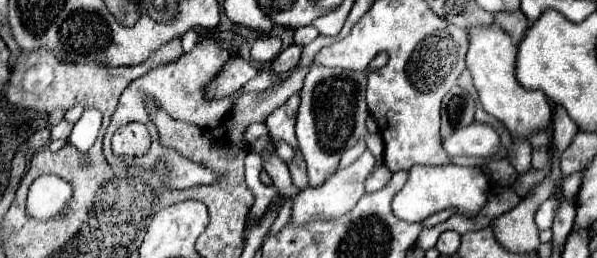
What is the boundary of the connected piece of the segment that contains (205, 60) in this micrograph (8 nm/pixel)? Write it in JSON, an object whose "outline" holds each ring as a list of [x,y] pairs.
{"outline":[[[205,44],[205,46],[195,46],[189,54],[183,54],[177,62],[171,62],[171,64],[165,64],[165,66],[159,66],[159,68],[153,68],[151,72],[147,72],[145,76],[133,80],[125,92],[121,94],[119,98],[119,106],[117,110],[113,112],[111,116],[111,124],[105,132],[105,138],[103,138],[103,152],[109,160],[109,164],[117,166],[119,164],[119,158],[115,158],[115,154],[111,152],[111,136],[113,132],[121,126],[121,124],[127,124],[131,120],[137,120],[137,122],[143,122],[147,124],[149,132],[151,132],[151,138],[153,138],[153,144],[147,152],[147,162],[141,162],[145,166],[153,166],[155,160],[161,160],[165,158],[165,154],[161,154],[161,148],[163,144],[159,142],[159,132],[155,128],[155,124],[151,122],[147,110],[145,110],[145,98],[151,98],[159,104],[161,110],[165,110],[173,120],[181,120],[181,122],[187,122],[187,124],[195,124],[195,126],[201,126],[201,128],[215,128],[221,124],[221,120],[229,114],[233,102],[231,102],[231,96],[223,96],[219,100],[209,100],[205,98],[205,84],[211,82],[217,72],[221,70],[221,66],[229,60],[229,52],[227,50],[221,50],[213,44]]]}

